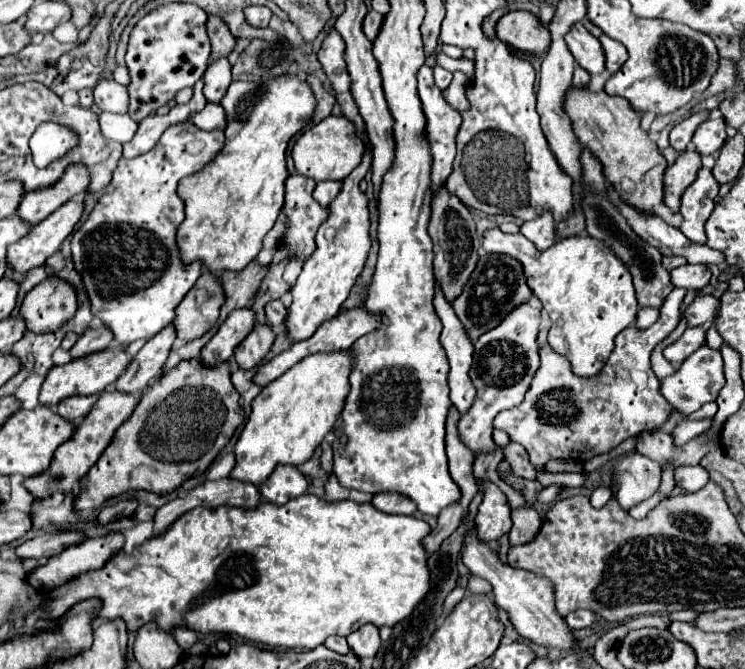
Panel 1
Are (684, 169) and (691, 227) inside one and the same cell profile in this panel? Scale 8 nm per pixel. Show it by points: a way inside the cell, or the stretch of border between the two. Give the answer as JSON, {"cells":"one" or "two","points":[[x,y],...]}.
{"cells":"two","points":[[678,212],[683,192],[695,182],[702,167]]}

